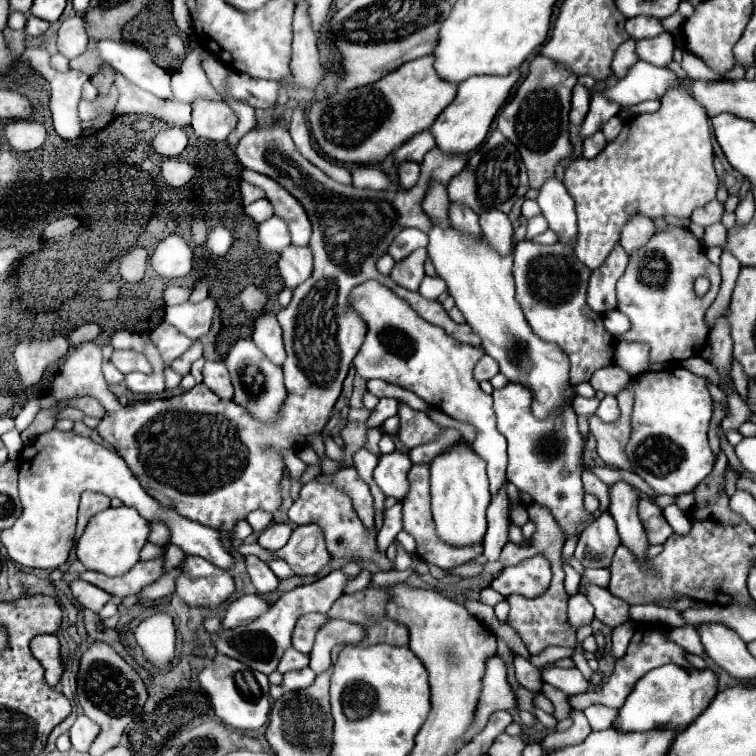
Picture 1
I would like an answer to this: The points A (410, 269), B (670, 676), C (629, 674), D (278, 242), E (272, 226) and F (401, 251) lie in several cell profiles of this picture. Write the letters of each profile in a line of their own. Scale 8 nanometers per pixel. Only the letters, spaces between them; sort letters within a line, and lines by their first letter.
A
B
C
D E
F

